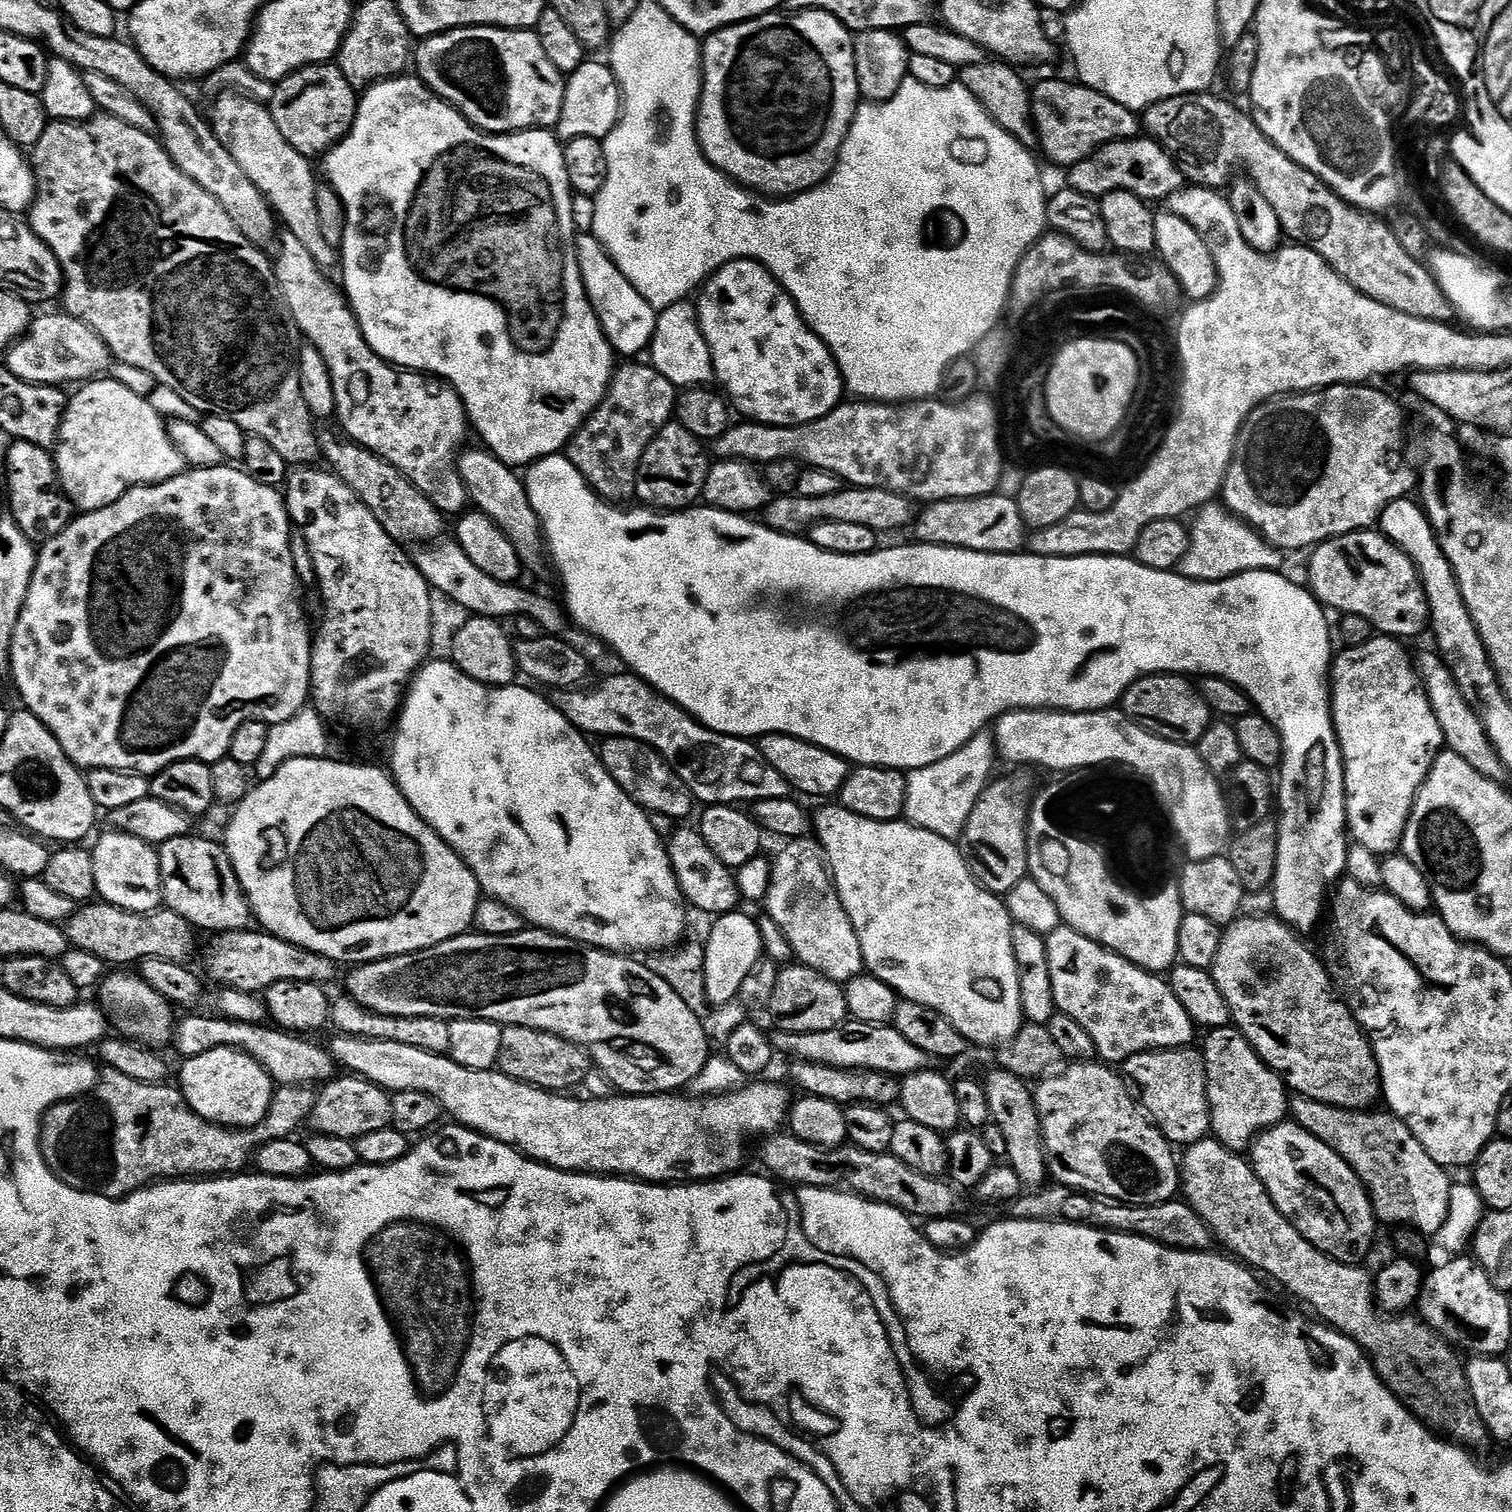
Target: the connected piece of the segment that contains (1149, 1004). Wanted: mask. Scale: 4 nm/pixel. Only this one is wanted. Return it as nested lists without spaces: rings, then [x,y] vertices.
[[[1067,926],[1056,928],[1049,934],[1046,950],[1050,962],[1050,986],[1054,986],[1057,1009],[1070,1014],[1070,1018],[1074,1018],[1074,1022],[1081,1024],[1082,1030],[1094,1038],[1096,1054],[1101,1061],[1120,1066],[1134,1054],[1162,1048],[1186,1048],[1193,1043],[1192,1035],[1198,1032],[1197,1025],[1192,1023],[1190,1014],[1186,1014],[1186,1006],[1182,1006],[1176,991],[1163,975],[1130,963],[1117,952],[1102,947]]]

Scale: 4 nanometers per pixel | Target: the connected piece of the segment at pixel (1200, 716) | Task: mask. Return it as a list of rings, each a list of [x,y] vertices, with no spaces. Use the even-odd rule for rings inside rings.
[[[1180,674],[1141,676],[1124,692],[1122,711],[1128,719],[1150,734],[1189,746],[1199,745],[1202,734],[1206,734],[1214,720],[1214,713],[1200,695],[1197,685]]]

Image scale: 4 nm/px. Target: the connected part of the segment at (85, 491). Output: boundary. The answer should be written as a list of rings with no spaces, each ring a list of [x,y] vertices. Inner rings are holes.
[[[96,378],[88,383],[92,384],[69,399],[60,427],[60,439],[54,449],[59,487],[81,513],[97,512],[118,502],[129,488],[160,484],[185,471],[184,455],[170,438],[164,417],[156,413],[145,397],[134,394],[134,390],[126,390],[126,386],[111,378]]]

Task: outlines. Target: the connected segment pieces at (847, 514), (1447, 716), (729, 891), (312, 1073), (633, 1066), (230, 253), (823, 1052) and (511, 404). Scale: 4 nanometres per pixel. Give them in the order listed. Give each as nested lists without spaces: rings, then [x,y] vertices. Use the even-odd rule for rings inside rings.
[[[846,486],[843,491],[826,498],[806,498],[799,494],[780,494],[771,499],[766,507],[766,523],[776,532],[789,534],[804,534],[814,524],[823,520],[830,522],[850,522],[854,526],[866,526],[878,534],[896,532],[913,523],[913,501],[907,496],[882,490],[881,488],[854,488]]]
[[[1431,651],[1422,653],[1420,657],[1417,655],[1414,660],[1414,667],[1423,679],[1424,692],[1427,694],[1430,706],[1438,718],[1438,726],[1442,726],[1445,745],[1454,754],[1466,758],[1466,762],[1470,762],[1470,766],[1474,766],[1474,770],[1478,770],[1482,775],[1497,782],[1503,781],[1502,778],[1506,775],[1506,769],[1500,760],[1500,755],[1492,747],[1484,724],[1480,720],[1479,712],[1471,708],[1466,702],[1462,690],[1456,684],[1456,679],[1452,677],[1452,671],[1444,665],[1439,651]]]
[[[680,826],[673,831],[666,840],[666,847],[676,881],[680,887],[680,893],[684,895],[685,901],[700,912],[723,914],[737,911],[738,889],[733,869],[727,868],[716,857],[714,850],[710,850],[710,846],[706,846],[706,842],[695,827],[684,827],[688,826]]]
[[[219,1014],[212,1016],[188,1016],[184,1021],[177,1023],[174,1028],[174,1048],[181,1052],[181,1057],[187,1058],[206,1054],[206,1050],[219,1048],[236,1048],[253,1056],[272,1077],[277,1085],[298,1084],[312,1086],[314,1082],[324,1082],[329,1079],[328,1064],[330,1056],[316,1044],[311,1044],[311,1039],[300,1034],[293,1034],[288,1030],[281,1030],[276,1026],[259,1026],[246,1024],[237,1020],[225,1020]]]
[[[525,930],[513,936],[482,936],[479,934],[465,934],[455,936],[452,940],[442,942],[433,948],[427,948],[421,952],[411,952],[405,956],[389,956],[387,960],[375,960],[369,964],[362,964],[351,969],[348,976],[347,995],[353,996],[359,1004],[363,1004],[370,1012],[380,1012],[385,1018],[403,1018],[414,1020],[427,1018],[429,1020],[489,1020],[501,1026],[517,1024],[527,1028],[537,1028],[543,1032],[549,1032],[555,1036],[566,1038],[575,1044],[581,1044],[592,1057],[592,1063],[612,1085],[617,1093],[630,1096],[654,1096],[657,1094],[672,1094],[677,1090],[687,1089],[692,1081],[702,1074],[704,1067],[708,1065],[710,1053],[708,1053],[708,1032],[704,1029],[705,1021],[696,1016],[678,998],[674,992],[658,975],[651,973],[644,962],[633,958],[628,954],[605,952],[602,948],[590,948],[586,944],[580,944],[565,936],[558,936],[555,932],[543,930]]]
[[[95,114],[88,120],[80,120],[72,123],[70,120],[53,120],[47,126],[42,134],[42,138],[38,138],[36,147],[31,149],[30,163],[32,165],[32,175],[36,178],[36,194],[30,205],[30,213],[32,212],[32,220],[30,219],[30,227],[36,233],[36,237],[52,251],[54,258],[58,258],[60,269],[64,275],[64,291],[62,293],[62,301],[64,300],[63,311],[67,315],[78,318],[89,329],[100,335],[100,340],[105,349],[111,352],[113,357],[119,363],[129,364],[130,366],[138,366],[138,370],[146,370],[146,374],[150,374],[156,379],[159,386],[170,386],[170,390],[175,390],[179,396],[186,398],[186,402],[190,402],[190,406],[194,406],[194,410],[198,410],[201,414],[211,414],[214,416],[225,416],[230,418],[230,422],[238,422],[238,426],[248,436],[257,436],[266,442],[270,442],[270,446],[274,446],[274,450],[278,450],[278,454],[282,454],[282,458],[289,466],[300,466],[305,463],[304,456],[320,456],[320,446],[318,443],[317,429],[312,429],[314,417],[312,411],[306,406],[306,398],[302,398],[302,382],[300,381],[300,366],[298,363],[297,353],[292,352],[292,340],[288,337],[288,332],[284,329],[285,317],[276,313],[276,308],[272,305],[272,296],[274,300],[274,264],[271,259],[268,260],[262,253],[256,249],[257,245],[250,238],[246,238],[243,230],[234,222],[234,218],[230,216],[222,206],[222,202],[218,202],[218,198],[214,198],[210,194],[206,194],[206,190],[202,190],[202,186],[198,186],[198,182],[191,180],[182,172],[170,158],[170,154],[164,148],[163,143],[159,139],[156,140],[152,132],[143,132],[142,129],[136,129],[132,125],[128,125],[126,121],[120,121],[119,118],[107,114]]]
[[[849,1019],[834,1030],[825,1032],[782,1032],[771,1037],[771,1044],[777,1053],[809,1060],[815,1064],[829,1064],[835,1068],[865,1068],[875,1072],[885,1072],[897,1078],[909,1076],[912,1072],[922,1072],[926,1068],[926,1057],[918,1046],[913,1046],[898,1030],[888,1024],[867,1024]]]
[[[402,74],[381,80],[357,101],[356,118],[347,136],[332,148],[323,163],[327,183],[344,205],[342,291],[360,323],[366,342],[383,360],[401,369],[437,377],[459,394],[471,427],[484,439],[483,447],[503,464],[531,466],[545,456],[567,449],[568,441],[604,400],[614,371],[614,351],[591,308],[576,257],[577,230],[572,213],[574,193],[569,186],[561,139],[546,128],[484,135],[452,104],[446,103],[417,75]]]

